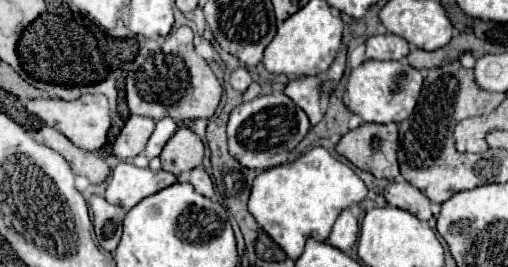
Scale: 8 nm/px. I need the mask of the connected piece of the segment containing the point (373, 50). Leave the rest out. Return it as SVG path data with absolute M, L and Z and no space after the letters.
M395 34L371 36L367 42L367 60L401 60L411 52L407 40Z

